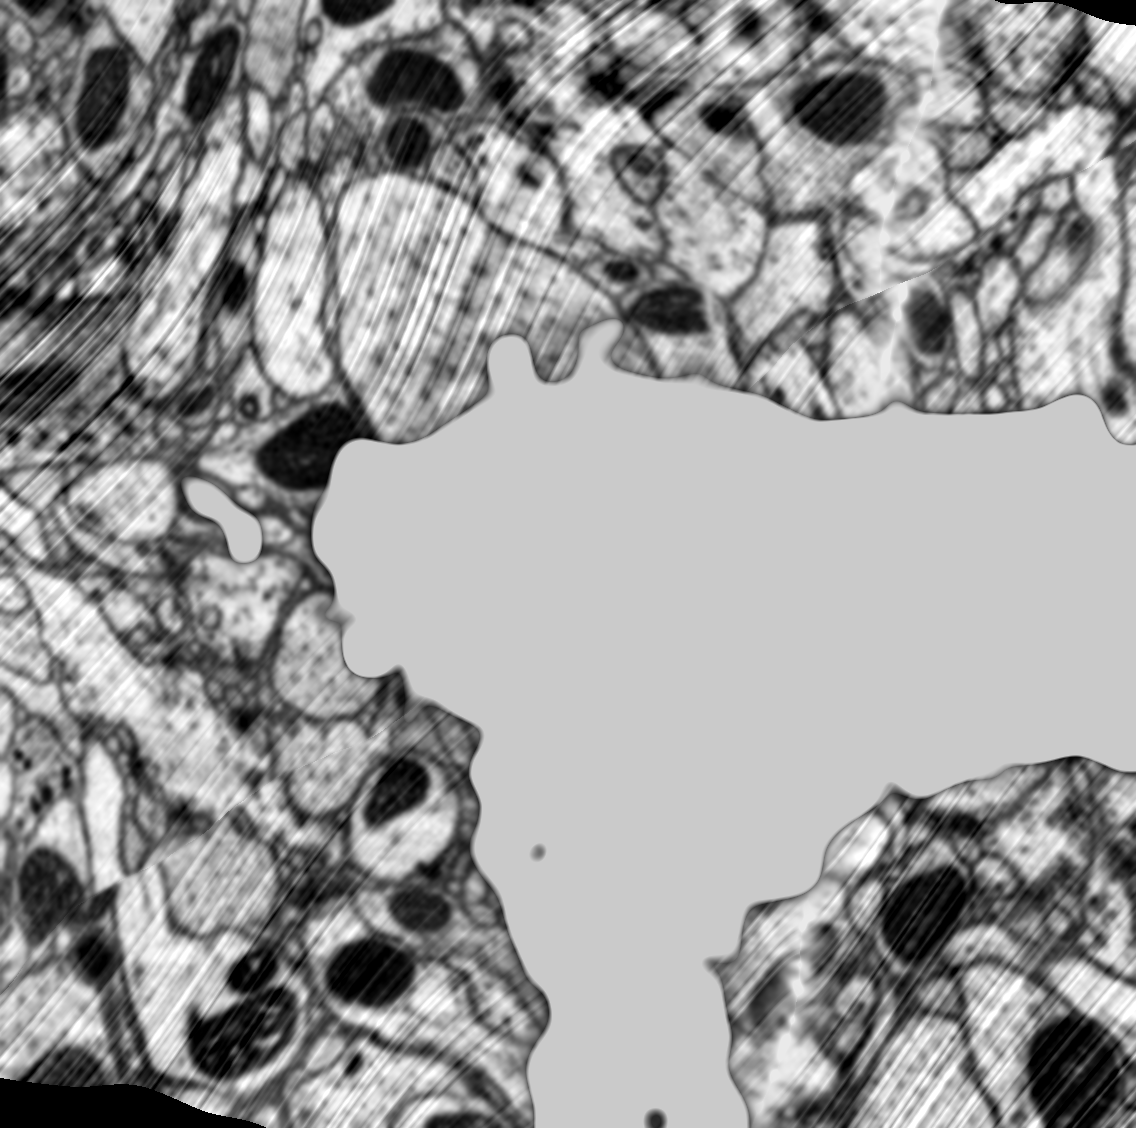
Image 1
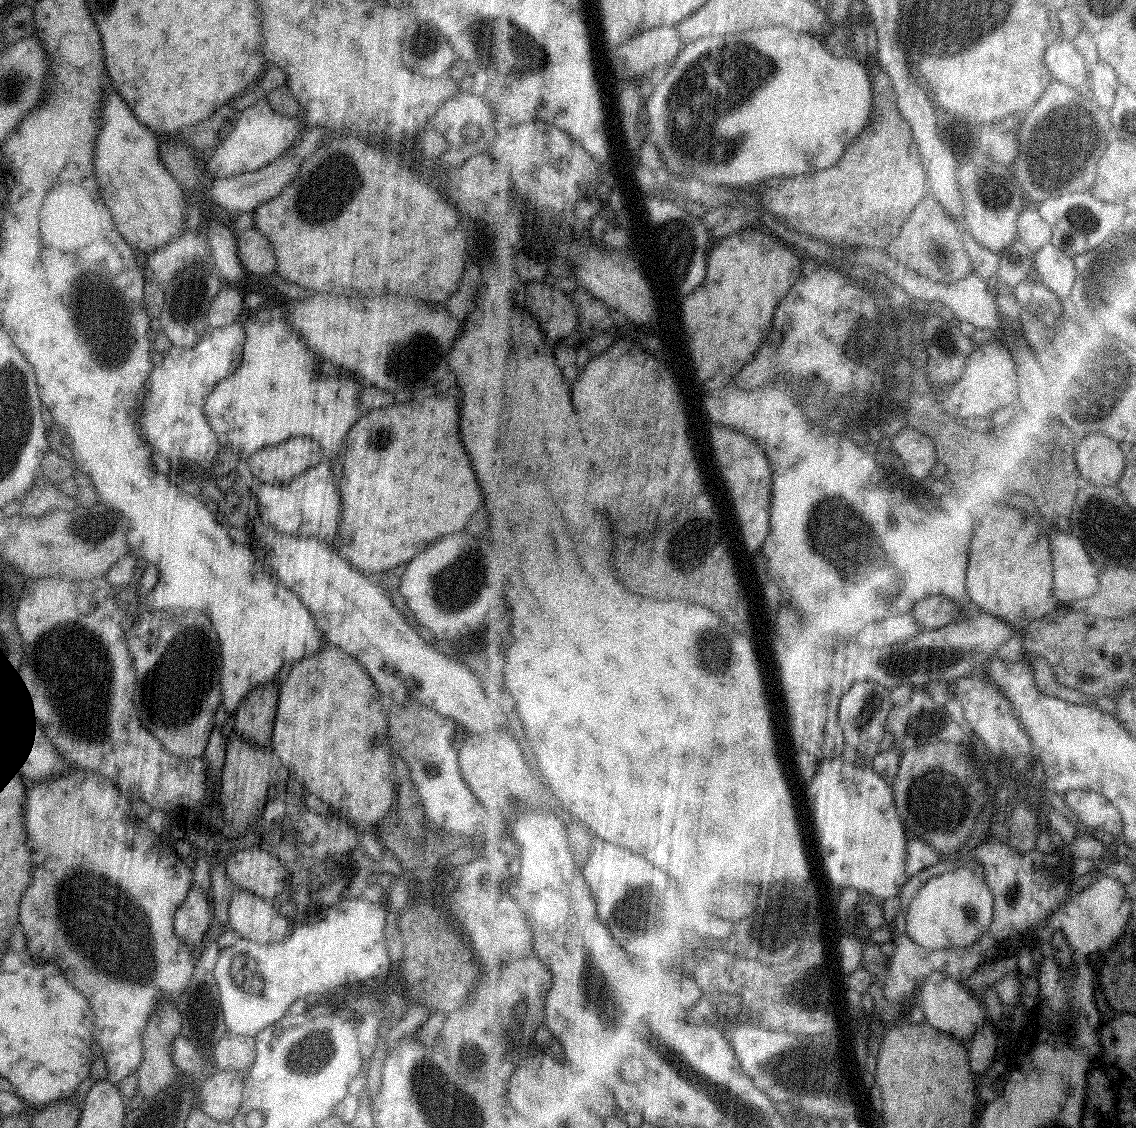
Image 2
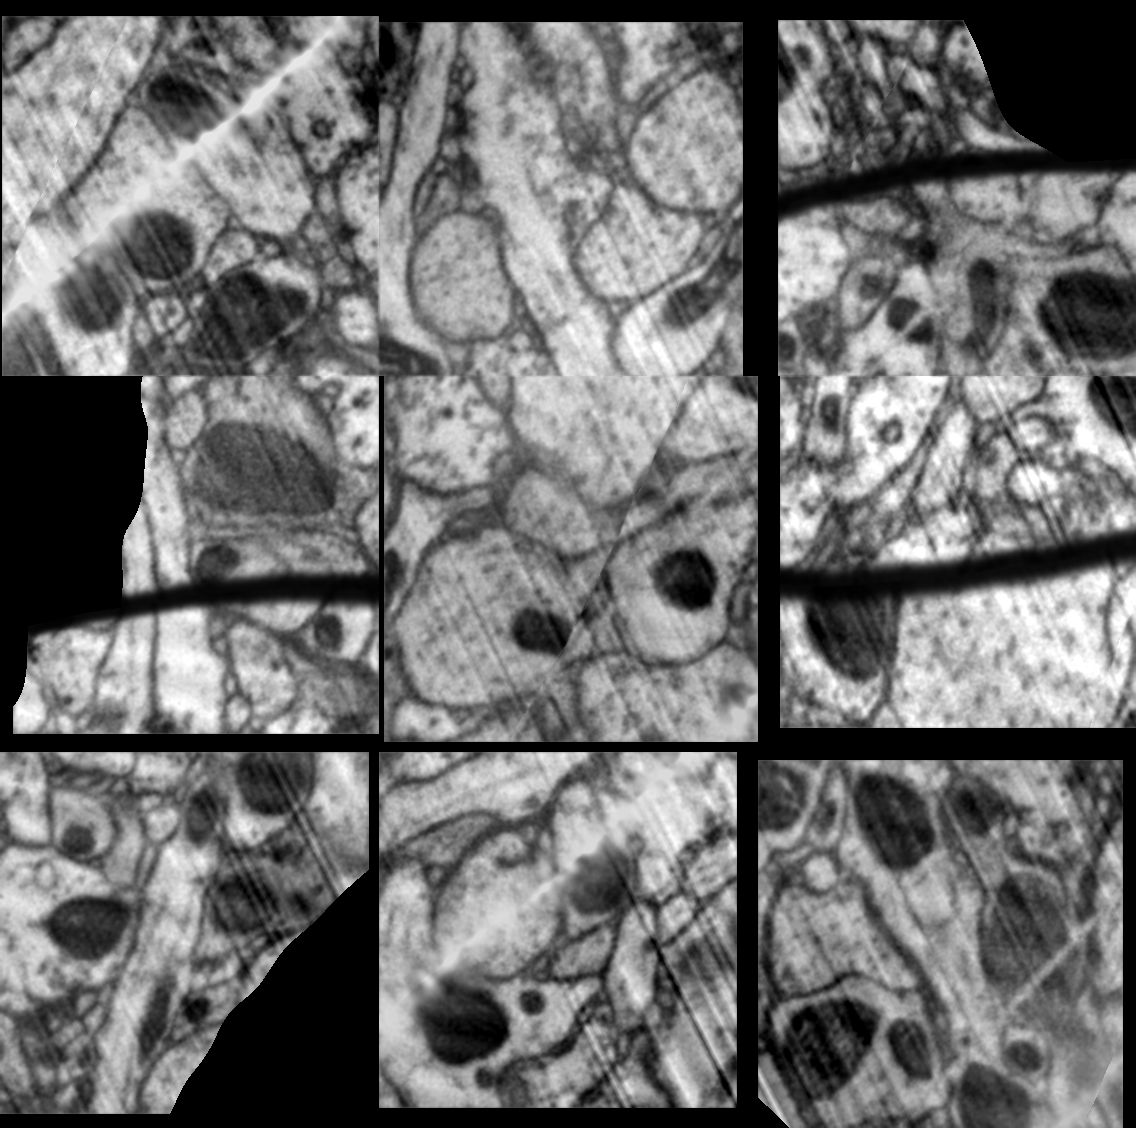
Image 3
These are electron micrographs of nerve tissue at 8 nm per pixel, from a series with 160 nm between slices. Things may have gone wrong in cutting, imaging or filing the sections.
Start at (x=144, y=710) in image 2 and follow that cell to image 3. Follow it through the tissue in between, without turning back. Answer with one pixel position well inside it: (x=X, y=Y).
(x=556, y=1085)

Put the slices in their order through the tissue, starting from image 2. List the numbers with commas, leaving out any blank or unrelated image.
2, 1, 3

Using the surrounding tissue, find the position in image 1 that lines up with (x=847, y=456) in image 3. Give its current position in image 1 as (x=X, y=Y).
(x=197, y=241)

